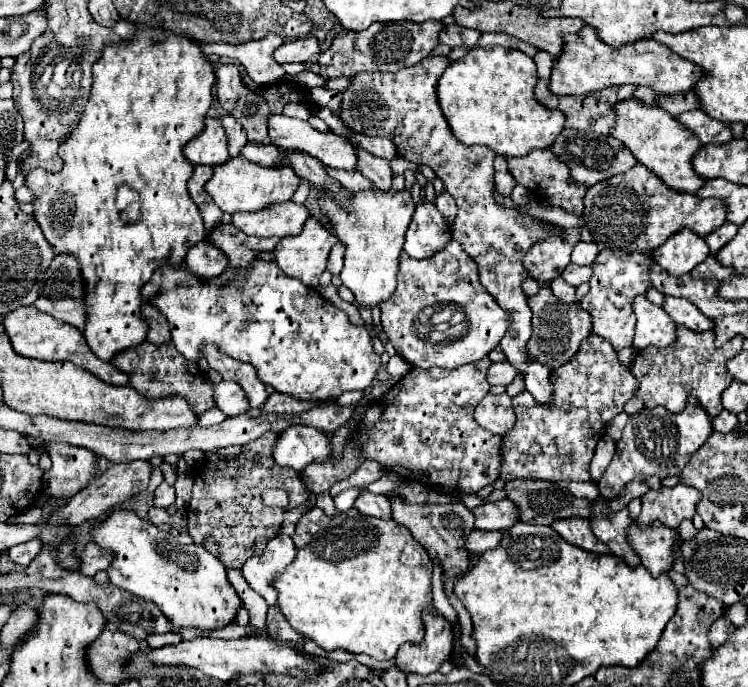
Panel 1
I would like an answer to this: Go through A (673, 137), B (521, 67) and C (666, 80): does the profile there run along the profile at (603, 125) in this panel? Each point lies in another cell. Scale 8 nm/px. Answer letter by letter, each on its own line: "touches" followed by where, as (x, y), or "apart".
A: touches (614, 112)
B: touches (546, 106)
C: touches (587, 94)

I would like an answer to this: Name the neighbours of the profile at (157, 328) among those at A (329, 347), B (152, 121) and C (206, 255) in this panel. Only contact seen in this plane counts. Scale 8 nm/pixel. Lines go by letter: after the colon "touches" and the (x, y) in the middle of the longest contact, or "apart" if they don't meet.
A: touches (166, 319)
B: touches (148, 324)
C: apart

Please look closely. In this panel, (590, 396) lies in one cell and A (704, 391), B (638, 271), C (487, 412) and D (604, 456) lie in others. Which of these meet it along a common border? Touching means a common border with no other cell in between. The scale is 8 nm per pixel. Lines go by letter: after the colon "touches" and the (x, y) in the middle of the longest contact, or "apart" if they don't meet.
A: touches (636, 380)
B: touches (605, 339)
C: touches (515, 417)
D: touches (592, 457)

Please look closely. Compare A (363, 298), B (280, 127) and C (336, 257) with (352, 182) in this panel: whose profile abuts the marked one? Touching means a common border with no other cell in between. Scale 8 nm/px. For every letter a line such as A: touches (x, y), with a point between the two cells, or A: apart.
A: touches (361, 190)
B: touches (340, 168)
C: apart

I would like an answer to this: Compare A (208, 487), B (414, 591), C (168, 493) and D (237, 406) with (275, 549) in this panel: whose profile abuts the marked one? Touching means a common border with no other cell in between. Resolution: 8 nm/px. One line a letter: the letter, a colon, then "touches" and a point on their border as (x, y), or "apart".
A: touches (246, 560)
B: touches (280, 573)
C: apart
D: apart

